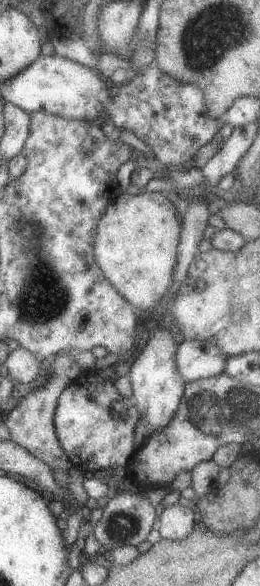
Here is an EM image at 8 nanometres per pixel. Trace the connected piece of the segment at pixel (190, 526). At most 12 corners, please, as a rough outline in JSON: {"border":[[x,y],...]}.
{"border":[[179,503],[165,509],[163,539],[189,538],[199,526],[196,510]]}

